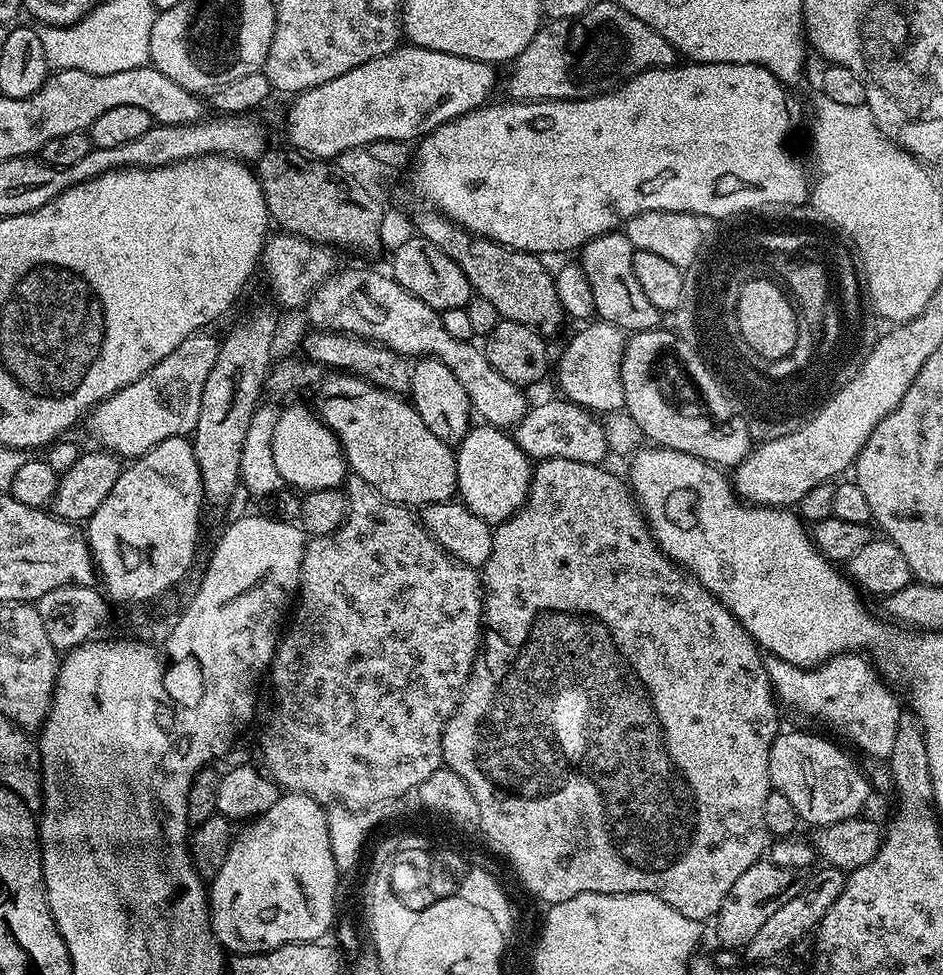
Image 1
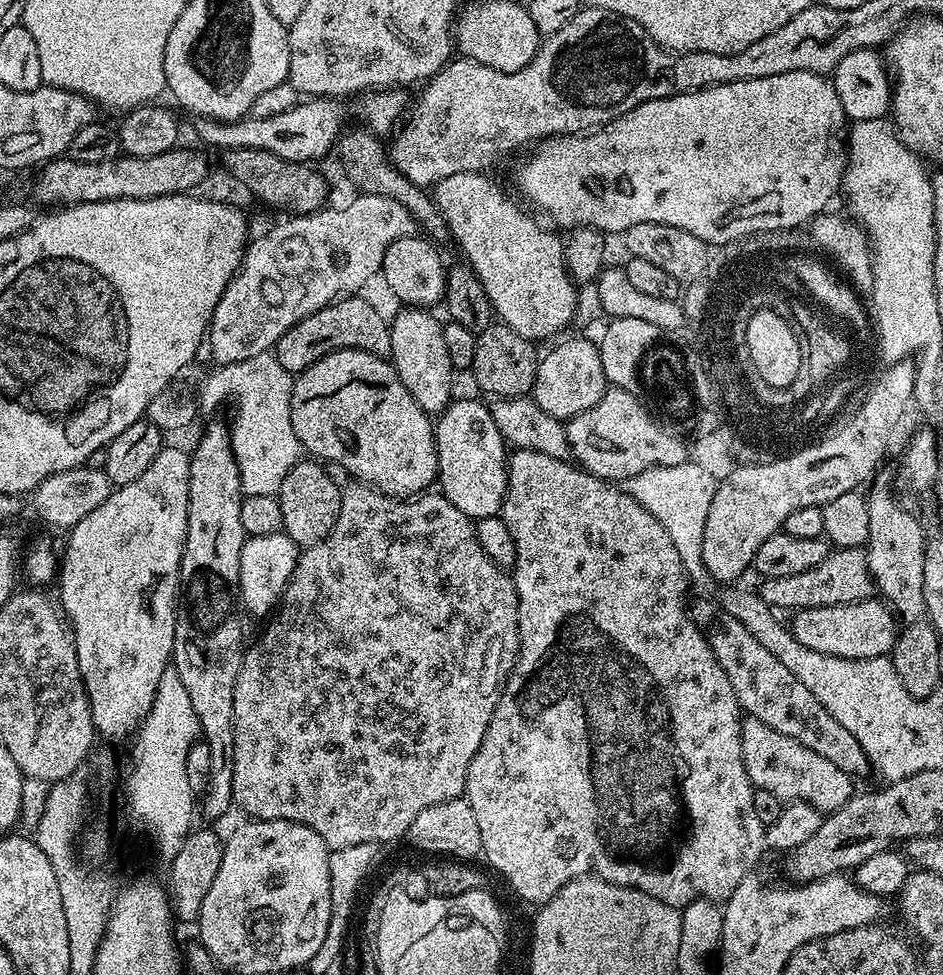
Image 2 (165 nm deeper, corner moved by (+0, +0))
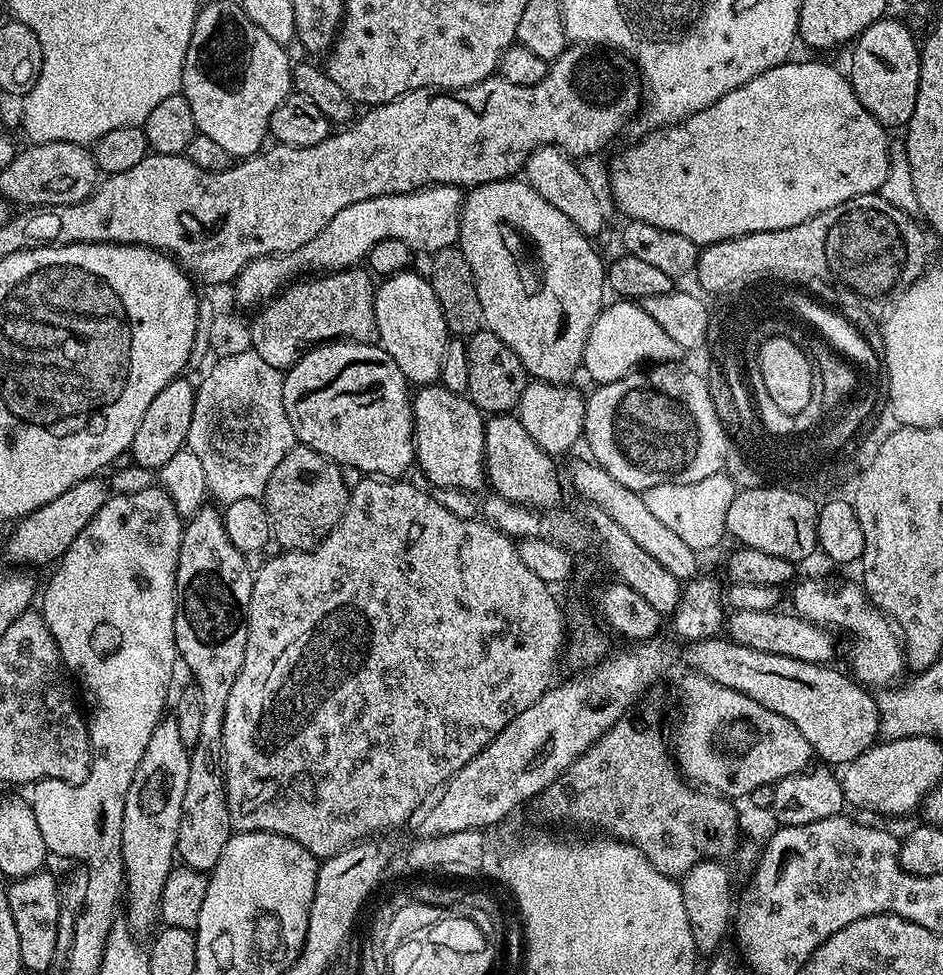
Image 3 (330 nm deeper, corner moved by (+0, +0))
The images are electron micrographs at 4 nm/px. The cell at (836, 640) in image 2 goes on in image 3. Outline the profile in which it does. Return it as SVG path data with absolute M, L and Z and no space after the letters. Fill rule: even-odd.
M762 610L733 611L726 620L727 639L736 644L746 646L750 650L758 650L766 654L782 654L786 658L798 658L798 662L811 664L828 664L836 656L836 640L827 627L815 624L791 611ZM728 628L728 632L727 632ZM829 632L829 633L828 633Z

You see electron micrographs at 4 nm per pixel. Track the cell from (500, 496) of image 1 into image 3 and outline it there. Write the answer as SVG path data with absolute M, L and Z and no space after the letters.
M424 386L420 393L412 396L412 421L416 423L416 459L422 471L428 475L432 484L440 488L461 488L472 492L475 488L485 487L486 469L484 466L484 425L485 413L481 412L467 395L451 392L442 386Z

